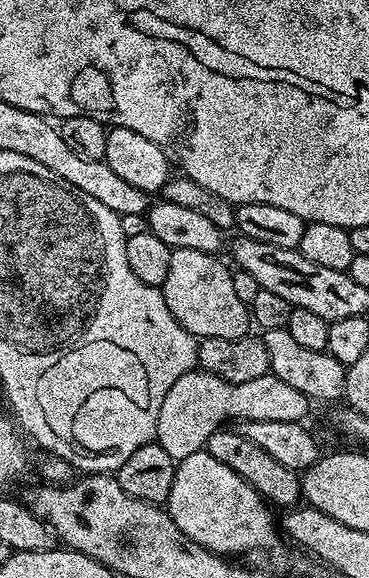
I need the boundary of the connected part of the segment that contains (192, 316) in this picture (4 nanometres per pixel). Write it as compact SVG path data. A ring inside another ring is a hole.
M184 248L174 249L169 258L169 278L165 278L161 286L165 306L169 306L173 318L177 318L177 322L181 322L181 326L192 332L196 338L208 336L209 338L232 340L248 335L253 328L249 306L241 302L241 298L237 298L237 293L235 293L231 277L232 269L226 268L219 259L218 255L209 252L185 250Z

